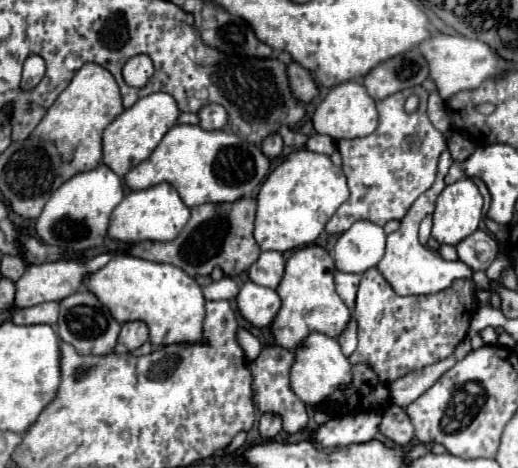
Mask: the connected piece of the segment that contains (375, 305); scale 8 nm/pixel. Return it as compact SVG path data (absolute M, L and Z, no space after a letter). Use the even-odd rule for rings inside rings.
M373 267L363 273L353 317L359 325L359 345L349 355L351 365L371 363L381 381L395 381L415 369L449 357L465 339L477 307L475 287L469 279L457 279L451 287L417 297L399 297Z

